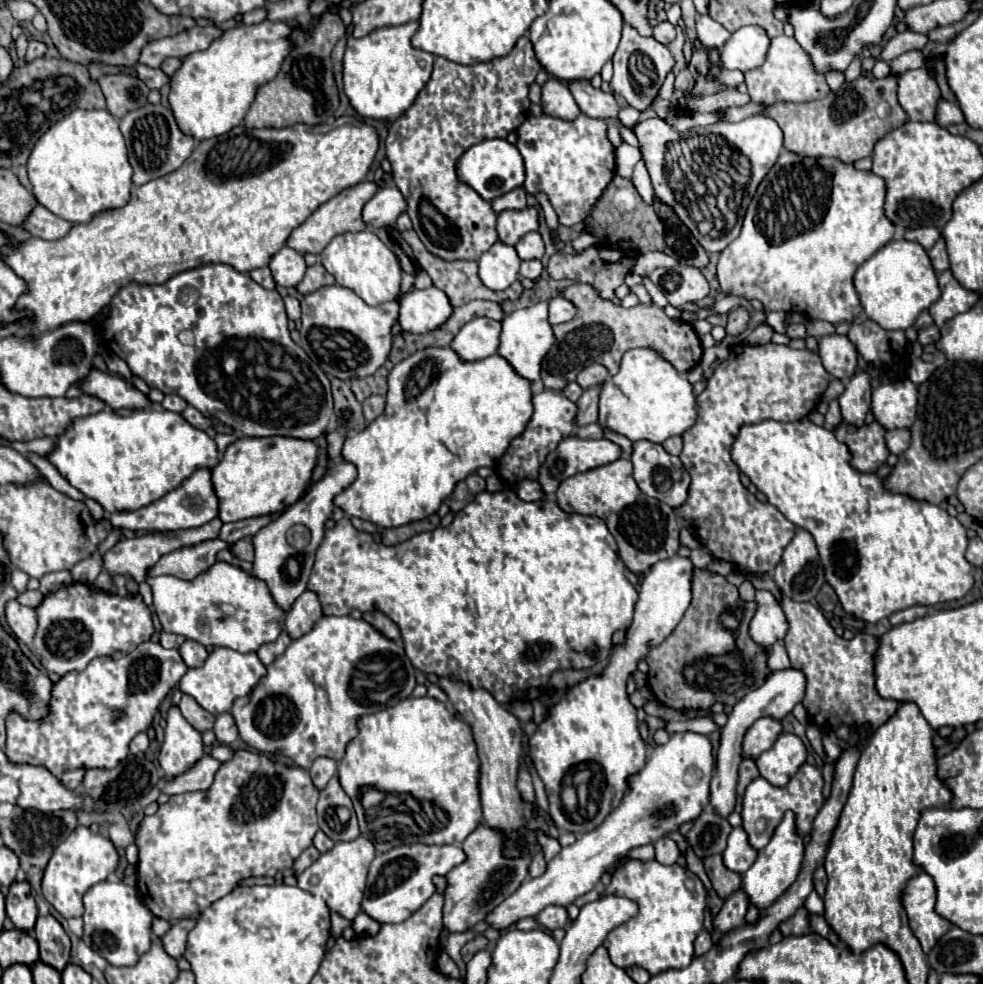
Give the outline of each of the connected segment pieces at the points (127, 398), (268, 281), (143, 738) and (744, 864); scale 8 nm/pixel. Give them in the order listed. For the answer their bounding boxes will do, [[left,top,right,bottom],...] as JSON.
[[79,369,153,409],[249,267,275,289],[129,733,149,755],[723,827,757,873]]

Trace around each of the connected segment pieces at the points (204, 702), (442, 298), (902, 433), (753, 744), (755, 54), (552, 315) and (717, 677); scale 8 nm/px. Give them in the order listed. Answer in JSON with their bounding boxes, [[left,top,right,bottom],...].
[[179,647,265,715],[399,285,453,333],[885,429,911,455],[743,717,783,759],[719,25,769,71],[549,297,575,325],[647,569,773,709]]

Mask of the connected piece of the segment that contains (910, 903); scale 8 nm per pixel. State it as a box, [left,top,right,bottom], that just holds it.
[903,871,951,953]

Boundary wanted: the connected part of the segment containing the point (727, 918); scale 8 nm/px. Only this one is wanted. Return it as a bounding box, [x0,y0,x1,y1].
[715,889,749,933]

